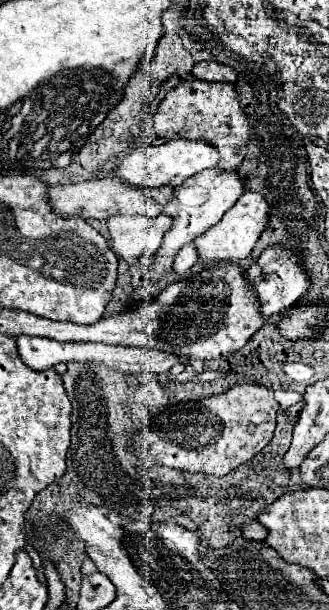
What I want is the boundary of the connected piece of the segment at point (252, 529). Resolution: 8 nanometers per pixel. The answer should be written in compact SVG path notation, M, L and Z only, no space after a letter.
M254 521L254 523L244 526L242 529L242 536L247 540L263 542L267 536L267 530L262 524Z

